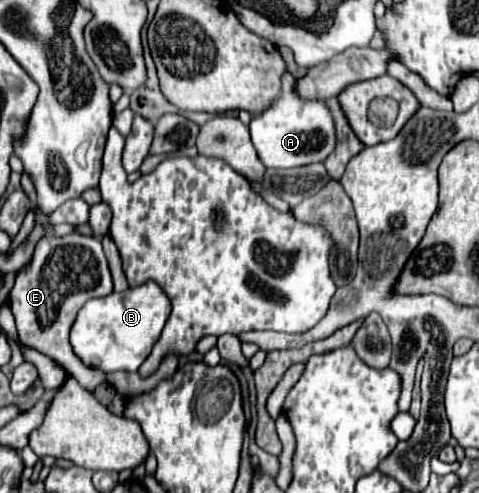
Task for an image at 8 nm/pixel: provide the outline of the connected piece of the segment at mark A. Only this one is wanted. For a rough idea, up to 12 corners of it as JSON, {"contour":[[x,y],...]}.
{"contour":[[294,93],[250,121],[264,167],[322,163],[336,147],[324,101]]}

